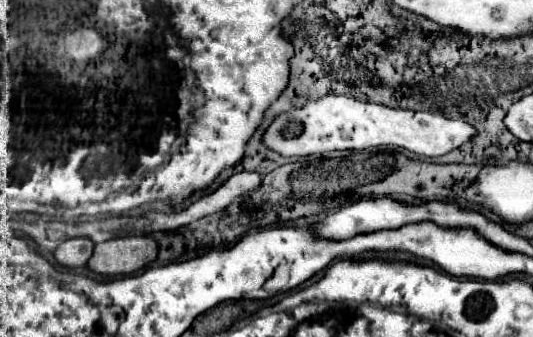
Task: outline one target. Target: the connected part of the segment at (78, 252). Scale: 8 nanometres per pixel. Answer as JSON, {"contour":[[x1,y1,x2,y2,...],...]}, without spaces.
{"contour":[[76,237,76,239,68,239,64,241,56,251,54,251,54,257,60,265,64,267,84,267,86,261,90,259,94,251,94,243,90,239,82,239,82,237]]}

